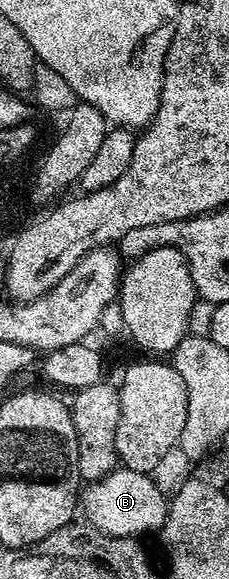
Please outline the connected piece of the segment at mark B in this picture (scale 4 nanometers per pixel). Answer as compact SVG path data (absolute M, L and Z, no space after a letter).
M121 465L93 481L97 483L83 491L83 511L85 507L88 526L120 539L142 537L148 531L160 532L169 512L169 499L153 478L152 474Z

